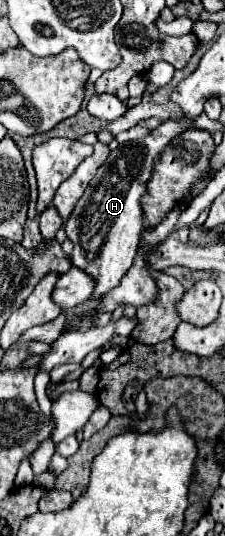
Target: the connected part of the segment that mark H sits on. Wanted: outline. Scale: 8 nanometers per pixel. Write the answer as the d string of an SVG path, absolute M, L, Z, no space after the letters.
M167 120L143 140L127 142L115 148L105 164L89 182L83 198L75 204L71 218L65 224L67 238L75 244L71 260L73 266L85 270L95 280L91 298L99 300L113 290L133 264L139 246L139 232L143 232L141 196L147 192L147 180L159 154L181 132L191 126L191 120Z

